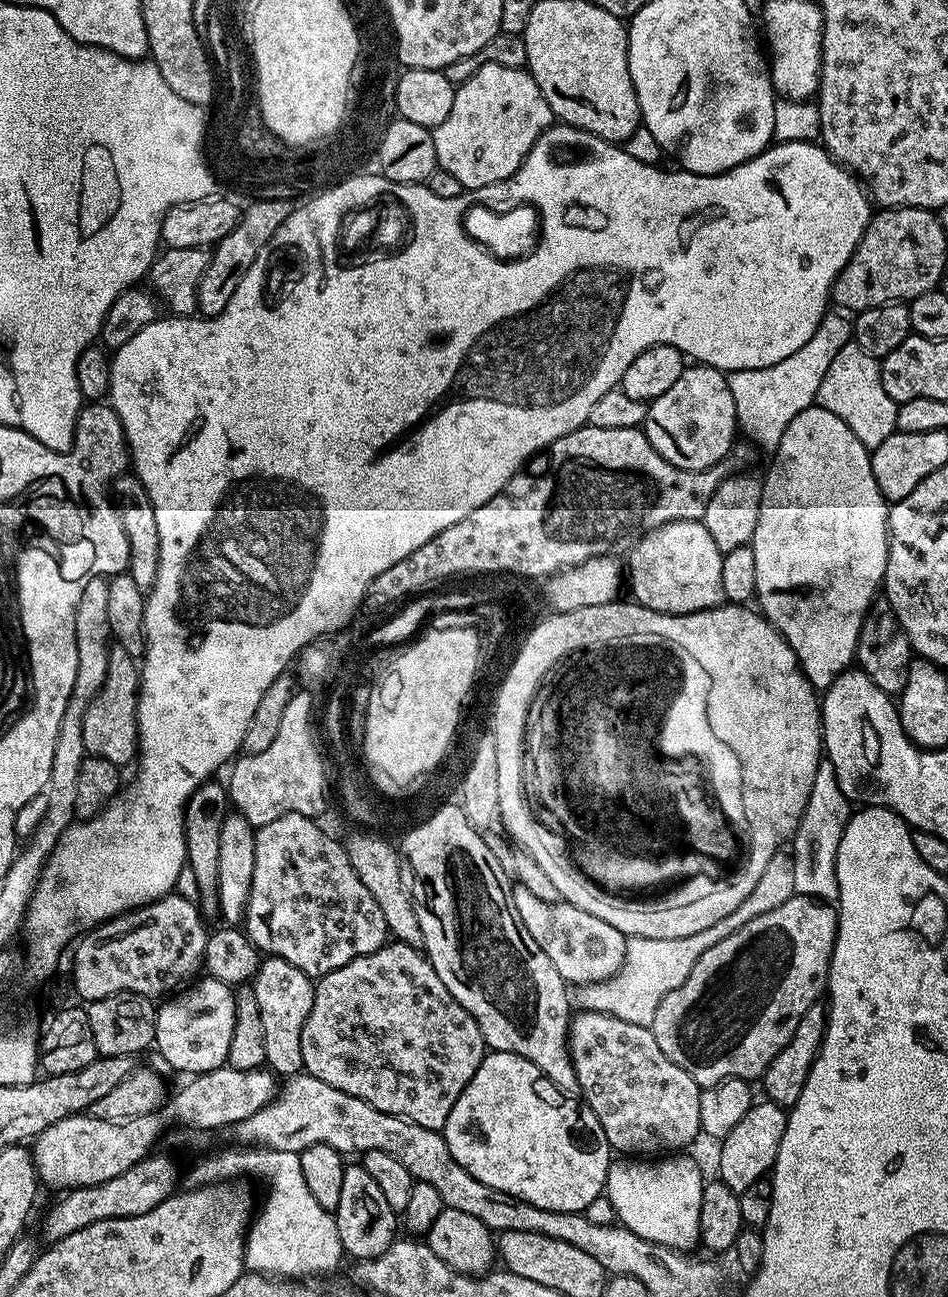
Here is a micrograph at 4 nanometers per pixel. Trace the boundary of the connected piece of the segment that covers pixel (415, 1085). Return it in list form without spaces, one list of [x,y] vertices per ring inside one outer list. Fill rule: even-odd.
[[[388,942],[376,952],[354,958],[350,962],[346,962],[346,966],[319,977],[315,981],[315,986],[314,1006],[310,1006],[310,1014],[302,1026],[304,1072],[326,1082],[326,1086],[334,1086],[334,1090],[342,1090],[354,1098],[362,1098],[362,1102],[366,1102],[386,1114],[394,1114],[404,1120],[414,1122],[418,1126],[426,1126],[426,1130],[440,1132],[444,1129],[446,1118],[450,1118],[450,1110],[454,1110],[454,1102],[458,1102],[462,1090],[468,1085],[470,1078],[474,1078],[478,1066],[484,1061],[486,1045],[479,1022],[457,1002],[454,994],[450,994],[450,990],[446,990],[442,978],[438,978],[427,955],[419,948],[411,948],[409,944]]]

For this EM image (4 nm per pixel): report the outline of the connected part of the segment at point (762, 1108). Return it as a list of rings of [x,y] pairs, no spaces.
[[[771,1102],[763,1103],[753,1103],[752,1108],[746,1110],[742,1122],[738,1122],[738,1126],[734,1126],[734,1130],[730,1130],[730,1134],[726,1134],[719,1145],[719,1179],[737,1194],[746,1190],[746,1186],[758,1182],[758,1178],[771,1173],[778,1158],[778,1146],[782,1146],[782,1134],[786,1134],[788,1112]]]

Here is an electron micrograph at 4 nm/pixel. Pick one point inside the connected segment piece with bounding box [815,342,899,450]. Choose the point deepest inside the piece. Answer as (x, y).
(852, 389)

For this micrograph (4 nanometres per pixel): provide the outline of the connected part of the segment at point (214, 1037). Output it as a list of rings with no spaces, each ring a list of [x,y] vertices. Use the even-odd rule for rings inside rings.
[[[197,979],[195,982],[189,983],[183,990],[177,991],[171,998],[165,999],[156,1009],[155,1051],[160,1051],[161,1058],[170,1067],[177,1068],[180,1072],[188,1072],[187,1074],[209,1072],[215,1068],[225,1067],[232,1035],[238,1031],[236,996],[232,993],[235,991],[229,985],[217,980],[203,979]]]

